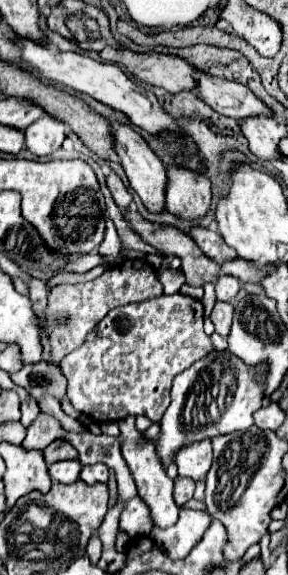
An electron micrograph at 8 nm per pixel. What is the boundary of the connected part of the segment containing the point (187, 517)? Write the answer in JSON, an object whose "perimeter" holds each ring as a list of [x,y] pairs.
{"perimeter":[[[181,509],[179,521],[167,529],[155,527],[151,531],[153,541],[165,549],[165,553],[173,559],[185,559],[191,549],[203,539],[205,531],[211,527],[213,517],[207,511]]]}

